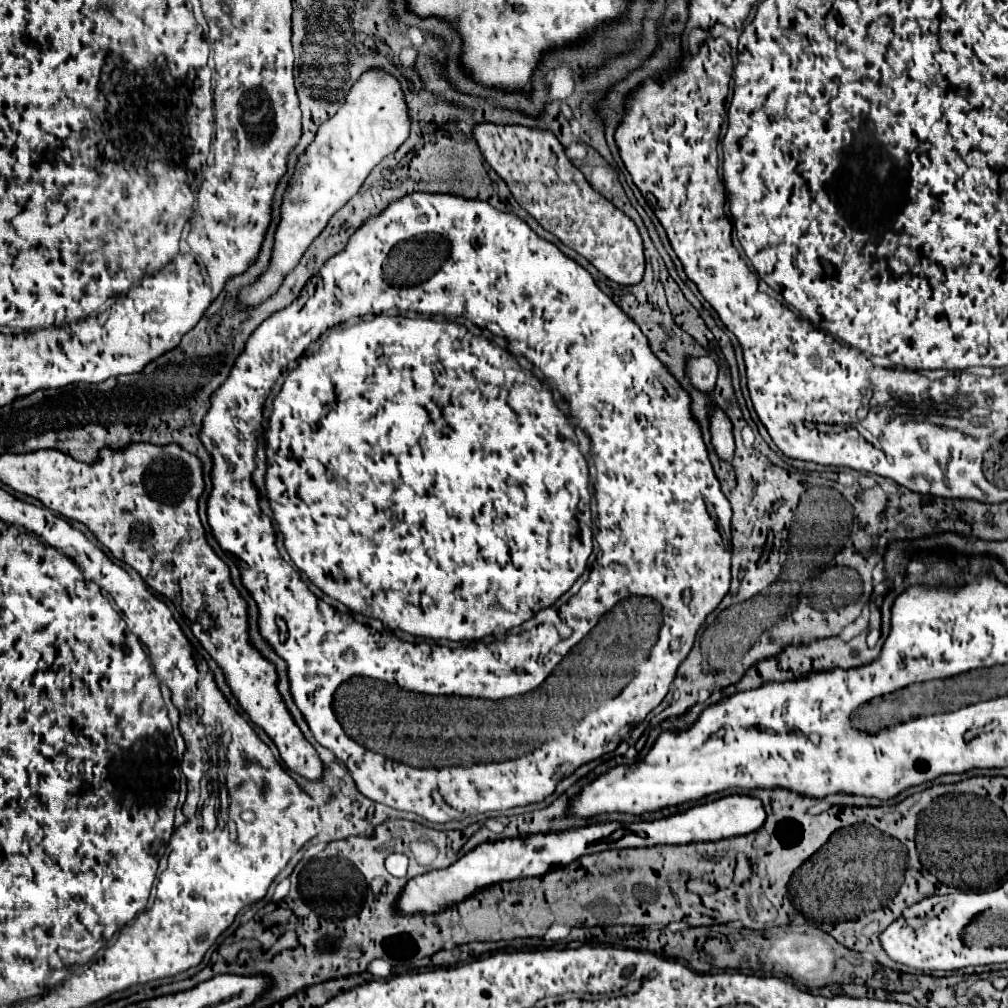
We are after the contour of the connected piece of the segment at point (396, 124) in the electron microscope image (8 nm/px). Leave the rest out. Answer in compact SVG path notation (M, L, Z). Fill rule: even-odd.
M382 67L364 71L348 91L340 111L318 129L316 139L300 157L294 179L284 195L272 265L258 283L240 291L242 305L254 307L276 293L284 275L294 269L314 237L326 227L328 219L358 193L368 173L408 139L410 123L408 103L400 81Z

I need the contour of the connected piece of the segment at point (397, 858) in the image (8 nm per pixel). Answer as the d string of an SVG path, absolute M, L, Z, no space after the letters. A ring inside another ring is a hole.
M392 853L386 859L386 869L394 877L406 877L408 869L408 857L402 853Z

